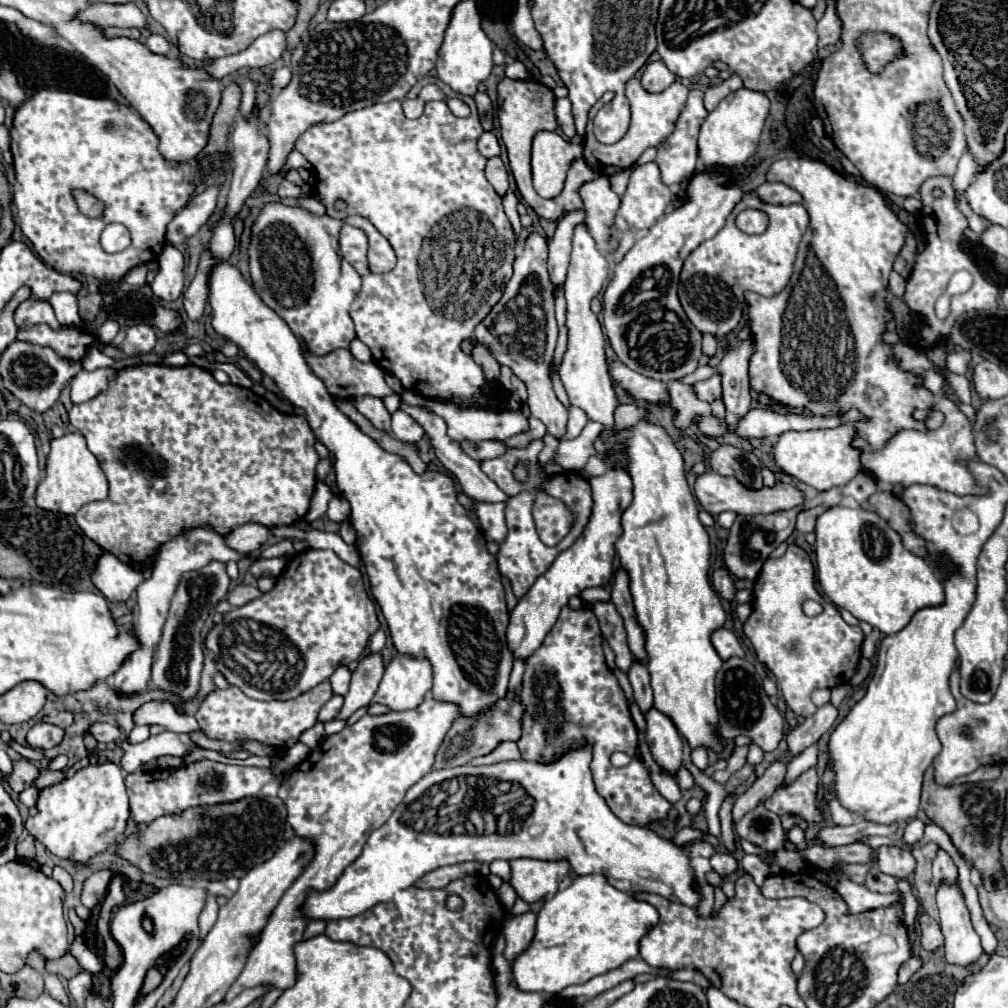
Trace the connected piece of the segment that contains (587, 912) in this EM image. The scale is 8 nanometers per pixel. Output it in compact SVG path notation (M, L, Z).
M575 877L575 881L563 889L557 891L553 897L547 897L539 915L537 915L537 929L531 945L519 953L513 963L513 981L519 991L525 993L545 993L545 995L557 995L565 987L571 985L583 985L589 979L603 975L611 969L617 969L629 959L639 957L637 953L637 941L659 921L657 909L645 901L635 901L631 893L613 889L605 877Z

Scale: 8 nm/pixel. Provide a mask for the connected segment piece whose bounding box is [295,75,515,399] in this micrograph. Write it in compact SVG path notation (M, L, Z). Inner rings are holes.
M431 75L423 77L409 91L407 99L415 99L421 87L425 87L427 83L435 83L445 93L445 97L457 97L465 101L471 107L471 115L459 119L451 113L445 101L427 101L425 111L419 119L407 119L403 115L401 101L375 103L365 109L347 113L333 123L319 123L309 127L295 141L295 149L313 165L313 171L317 171L319 185L315 187L315 193L321 195L321 201L327 207L327 215L337 219L345 219L355 213L363 215L375 225L375 229L383 237L387 237L387 241L395 249L397 255L395 269L383 275L375 275L369 271L367 262L366 234L348 224L341 229L339 253L356 271L359 271L363 279L361 291L351 305L351 319L355 323L357 339L361 339L371 349L373 361L381 369L395 373L395 377L409 391L413 393L417 391L419 395L429 399L449 399L449 397L469 399L479 395L485 397L495 395L497 399L503 399L499 395L501 393L499 385L493 383L491 387L491 383L485 381L481 367L471 359L471 355L465 355L459 345L463 339L469 339L469 333L473 333L475 325L501 299L505 277L511 277L511 265L515 259L513 255L515 237L511 223L503 211L501 197L497 197L495 189L485 179L487 159L477 151L477 139L481 137L483 129L479 123L475 101L471 97L461 97L459 93L453 93L453 89L449 89L441 79ZM337 199L343 199L347 203L343 211L335 209Z

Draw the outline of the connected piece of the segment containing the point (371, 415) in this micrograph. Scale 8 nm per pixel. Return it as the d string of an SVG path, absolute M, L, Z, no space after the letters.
M355 397L353 405L357 407L359 413L363 413L377 429L391 433L391 415L385 409L383 401L377 397Z

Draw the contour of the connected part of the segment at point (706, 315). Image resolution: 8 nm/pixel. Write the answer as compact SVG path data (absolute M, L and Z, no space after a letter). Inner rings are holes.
M745 193L727 217L725 227L709 241L703 241L687 259L679 281L679 299L689 321L701 331L717 339L731 333L745 307L745 291L759 295L777 295L791 279L793 263L797 257L797 245L805 233L809 215L803 205L765 205L757 201L755 193ZM743 209L757 209L767 213L769 225L761 235L747 235L737 229L735 217Z

